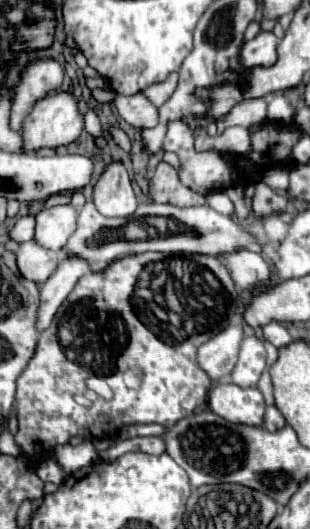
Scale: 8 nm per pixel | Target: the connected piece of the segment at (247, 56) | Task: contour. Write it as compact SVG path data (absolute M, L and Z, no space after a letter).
M260 31L252 41L242 47L242 65L244 67L270 67L276 63L276 45L278 39L272 31Z

